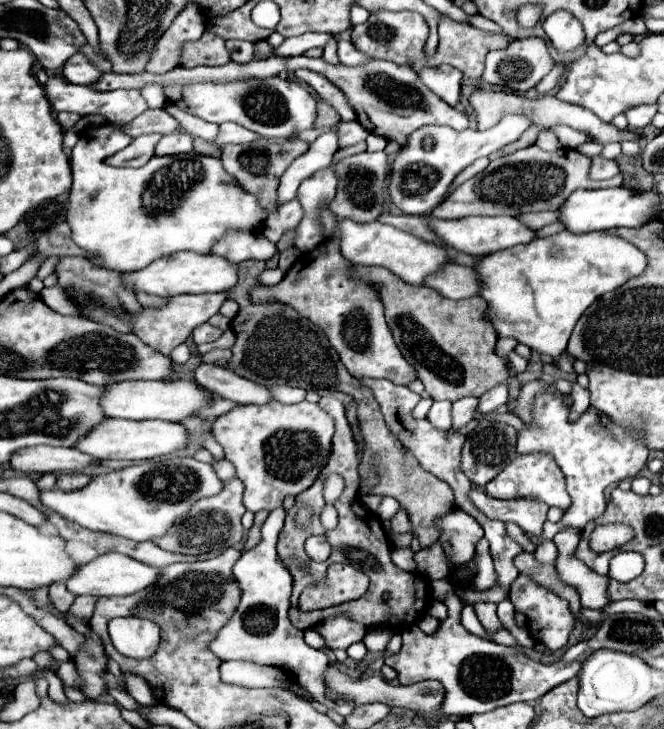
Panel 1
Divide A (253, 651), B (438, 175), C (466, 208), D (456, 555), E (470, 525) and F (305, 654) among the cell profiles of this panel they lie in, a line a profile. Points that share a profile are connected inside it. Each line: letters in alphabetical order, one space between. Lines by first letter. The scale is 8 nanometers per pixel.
A F
B
C
D E

